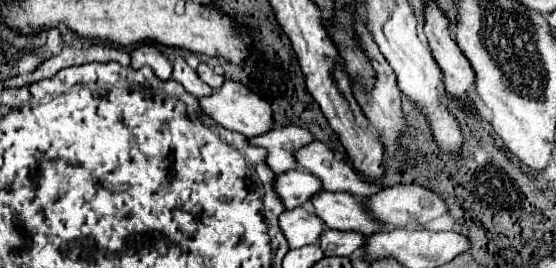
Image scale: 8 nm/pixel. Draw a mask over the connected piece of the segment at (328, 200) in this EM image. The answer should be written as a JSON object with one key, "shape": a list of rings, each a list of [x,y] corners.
{"shape":[[[318,192],[310,198],[314,214],[330,229],[354,230],[370,236],[382,228],[364,208],[364,204],[346,192]]]}

